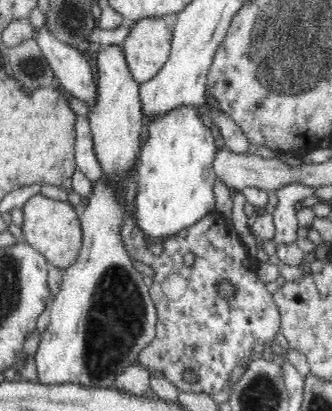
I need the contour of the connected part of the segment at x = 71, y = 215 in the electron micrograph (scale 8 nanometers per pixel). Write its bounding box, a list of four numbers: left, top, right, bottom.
[23,193,82,270]

